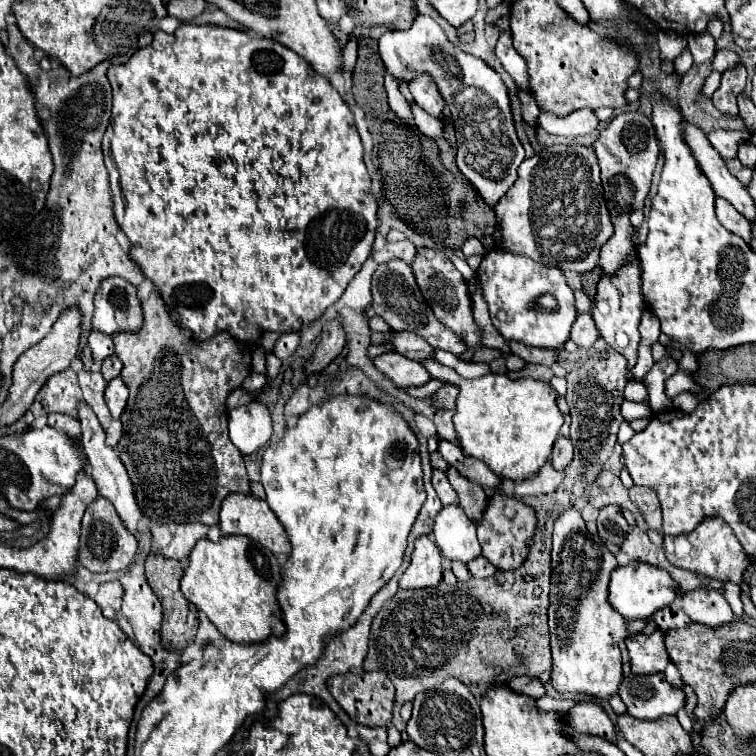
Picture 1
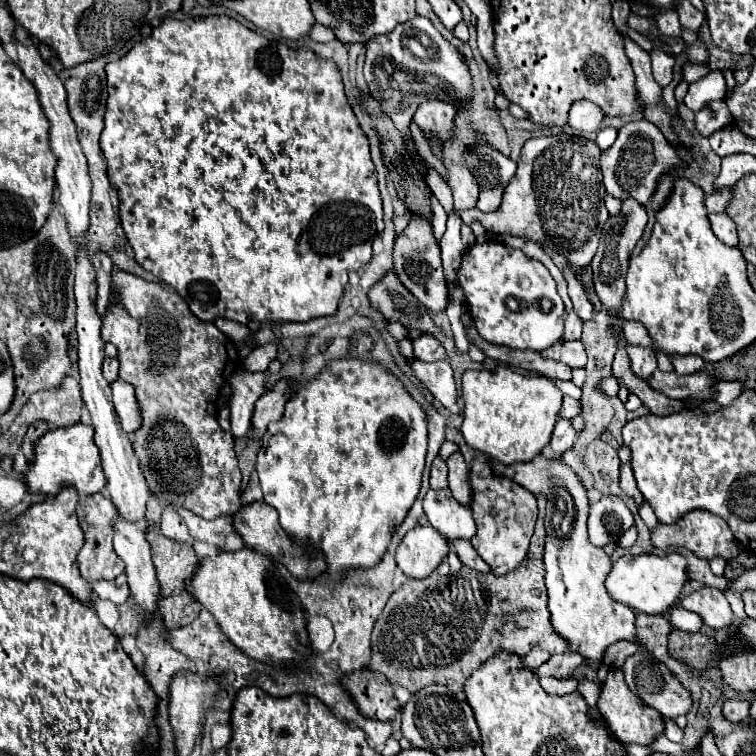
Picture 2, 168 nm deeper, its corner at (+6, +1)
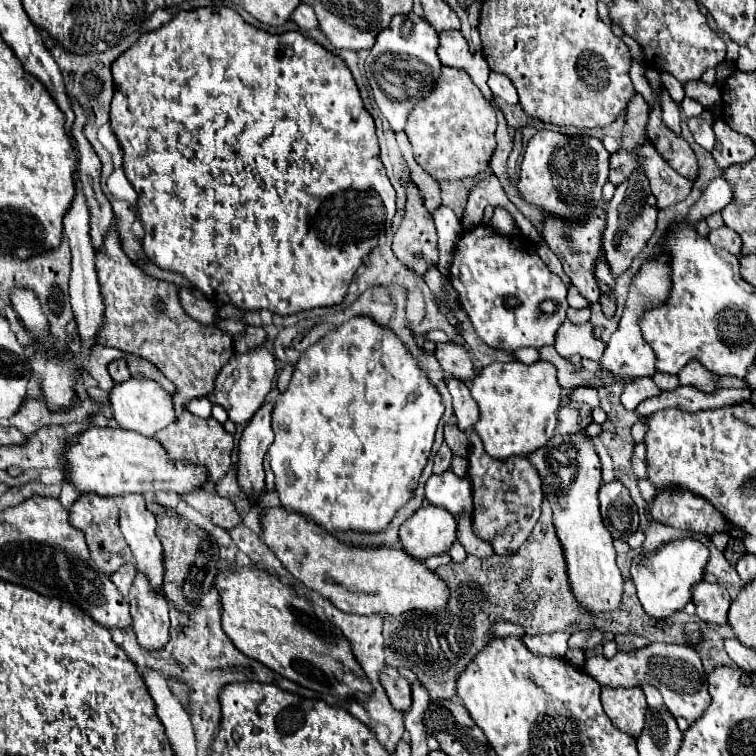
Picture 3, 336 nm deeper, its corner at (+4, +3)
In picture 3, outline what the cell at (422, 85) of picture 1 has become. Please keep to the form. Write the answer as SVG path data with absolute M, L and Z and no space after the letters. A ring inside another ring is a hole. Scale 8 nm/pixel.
M442 66L439 81L437 81L433 93L427 99L419 101L411 109L405 133L411 141L415 161L427 173L431 173L431 177L435 177L437 181L447 181L447 179L475 177L475 175L485 171L485 167L493 155L493 149L495 149L495 127L497 127L495 111L489 105L489 101L481 95L479 87L471 81L469 73L460 68Z

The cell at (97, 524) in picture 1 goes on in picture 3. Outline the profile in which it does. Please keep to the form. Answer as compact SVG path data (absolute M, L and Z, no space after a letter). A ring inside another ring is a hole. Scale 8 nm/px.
M95 493L81 495L71 507L69 521L77 529L85 531L89 553L91 553L91 559L95 561L95 567L99 573L111 575L111 573L115 573L115 569L119 569L127 561L133 561L133 553L127 545L127 541L123 541L123 535L119 529L119 509L117 509L113 497L99 497Z

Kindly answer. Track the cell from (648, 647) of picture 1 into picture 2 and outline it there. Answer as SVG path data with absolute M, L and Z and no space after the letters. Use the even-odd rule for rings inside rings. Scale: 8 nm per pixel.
M621 669L609 671L607 681L603 683L603 691L597 701L597 707L599 707L599 713L603 715L603 719L609 723L609 729L613 731L613 735L617 735L617 739L621 739L621 743L625 743L625 745L629 745L629 743L647 745L665 729L663 717L655 709L645 705L637 695L629 695L629 687L623 681Z

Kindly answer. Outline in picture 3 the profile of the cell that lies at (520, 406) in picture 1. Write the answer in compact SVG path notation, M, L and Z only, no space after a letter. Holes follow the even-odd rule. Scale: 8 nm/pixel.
M519 361L513 363L491 363L487 367L483 367L477 377L473 379L473 387L471 387L471 397L477 401L479 405L479 421L473 425L473 431L481 437L485 451L495 457L495 459L507 459L513 455L525 457L529 453L533 453L535 449L543 447L551 435L555 435L555 427L557 427L557 409L561 403L561 387L557 383L557 373L555 367L547 361L537 361L533 365L525 365Z

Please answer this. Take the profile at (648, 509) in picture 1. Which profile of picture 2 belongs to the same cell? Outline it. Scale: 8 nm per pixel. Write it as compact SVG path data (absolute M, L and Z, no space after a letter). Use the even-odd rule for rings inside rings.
M629 463L621 465L621 489L623 489L629 497L633 497L637 505L641 505L641 503L645 501L643 495L641 495L641 491L637 489L637 483L635 483L635 477L633 477L633 471L631 471L631 465L629 465Z

